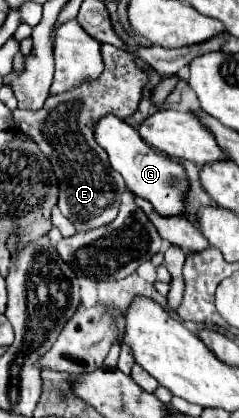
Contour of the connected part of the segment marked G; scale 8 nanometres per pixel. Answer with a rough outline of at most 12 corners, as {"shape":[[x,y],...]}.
{"shape":[[113,114],[95,140],[127,188],[163,216],[185,212],[183,166]]}

